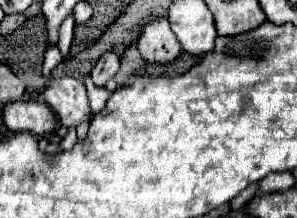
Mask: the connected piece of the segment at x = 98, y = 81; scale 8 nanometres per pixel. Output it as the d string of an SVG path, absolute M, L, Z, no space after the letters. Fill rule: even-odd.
M108 50L92 68L92 80L96 86L104 86L120 68L120 54L116 54L114 50Z

